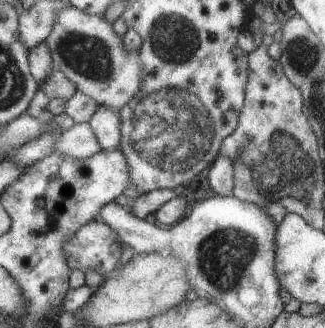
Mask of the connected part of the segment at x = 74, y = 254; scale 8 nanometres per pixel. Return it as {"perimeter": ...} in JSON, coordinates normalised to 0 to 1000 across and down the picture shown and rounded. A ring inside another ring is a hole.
{"perimeter":[[[298,665],[237,698],[237,707],[225,710],[225,720],[212,723],[203,741],[194,741],[191,765],[203,780],[200,799],[215,826],[225,820],[262,826],[268,814],[277,814],[317,848],[354,829],[360,820],[357,808],[366,802],[366,784],[375,771],[366,744],[351,732],[348,704]]]}

